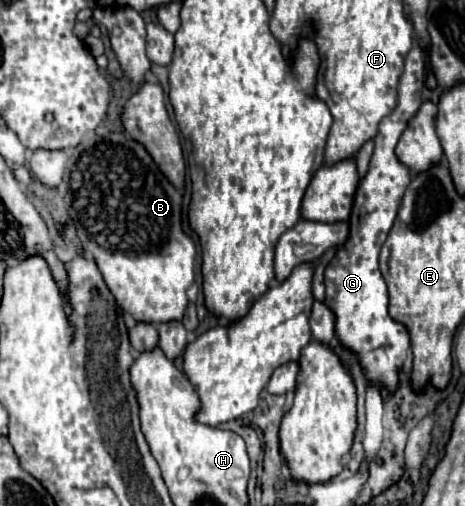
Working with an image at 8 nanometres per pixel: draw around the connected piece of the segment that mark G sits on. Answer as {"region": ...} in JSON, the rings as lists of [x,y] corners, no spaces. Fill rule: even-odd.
{"region":[[[411,49],[399,81],[397,107],[379,125],[369,171],[355,193],[355,203],[349,217],[349,239],[325,269],[325,305],[335,315],[335,335],[345,349],[357,355],[367,383],[387,389],[387,393],[395,393],[399,387],[399,371],[403,369],[409,351],[409,333],[387,313],[387,285],[379,271],[379,249],[393,225],[401,197],[411,183],[409,169],[395,157],[395,145],[423,103],[421,89],[423,57],[419,57],[419,49]]]}

